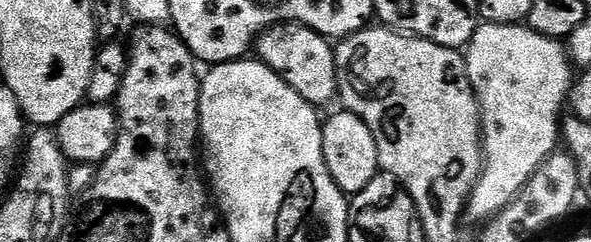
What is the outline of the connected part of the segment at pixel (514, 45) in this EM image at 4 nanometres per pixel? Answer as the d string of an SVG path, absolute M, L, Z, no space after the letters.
M481 23L473 39L465 46L469 83L479 104L483 167L479 182L473 187L465 210L466 220L487 223L510 204L529 183L531 177L547 158L556 152L561 141L561 114L571 89L573 66L562 40L537 35L526 24L492 25Z

